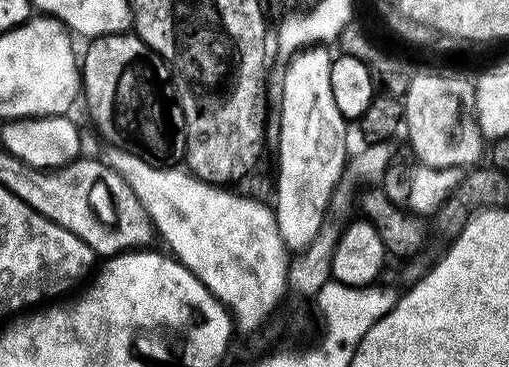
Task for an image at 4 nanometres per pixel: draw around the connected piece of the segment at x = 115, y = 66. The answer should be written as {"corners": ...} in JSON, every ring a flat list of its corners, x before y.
{"corners":[[96,36,80,60,80,88,86,108,107,145,136,154,145,164,178,166,186,159,184,114,174,97,170,67,138,36]]}

